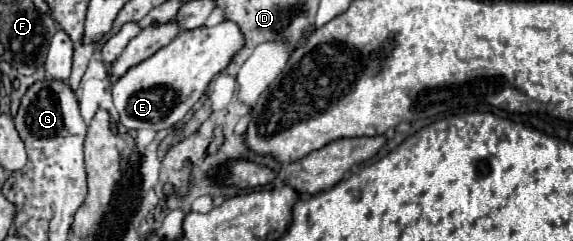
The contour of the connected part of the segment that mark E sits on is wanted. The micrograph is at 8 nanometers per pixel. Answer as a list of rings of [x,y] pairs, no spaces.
[[[222,21],[216,27],[200,27],[178,33],[178,37],[156,51],[156,55],[132,67],[112,85],[112,99],[118,111],[118,121],[126,129],[152,131],[176,125],[204,95],[212,77],[226,69],[226,65],[242,45],[244,37],[238,25],[232,21]]]

